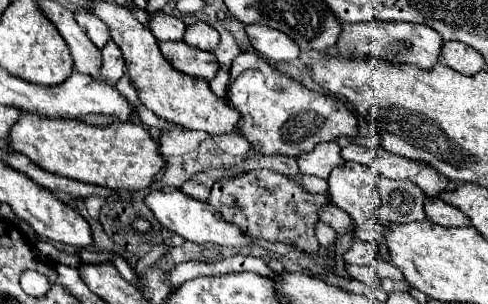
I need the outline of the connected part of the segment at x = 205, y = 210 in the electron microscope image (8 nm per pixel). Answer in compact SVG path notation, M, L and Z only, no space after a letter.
M154 191L146 197L146 205L152 209L154 217L160 221L162 227L166 227L172 233L184 237L186 241L202 243L202 245L212 243L212 245L222 245L222 247L248 247L248 245L254 245L254 241L250 241L250 237L246 237L246 233L242 233L242 229L238 229L238 225L230 225L208 203L196 201L188 195L184 195L182 191L174 191L174 193Z

